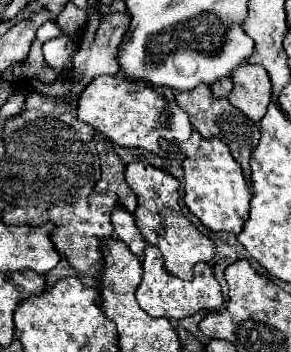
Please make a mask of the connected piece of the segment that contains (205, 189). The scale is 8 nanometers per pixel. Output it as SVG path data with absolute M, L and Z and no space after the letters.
M198 131L190 135L186 143L178 145L186 155L184 167L184 203L192 215L196 215L202 225L210 231L230 231L238 235L248 219L250 189L242 175L240 165L230 155L228 147L220 139L204 139Z

